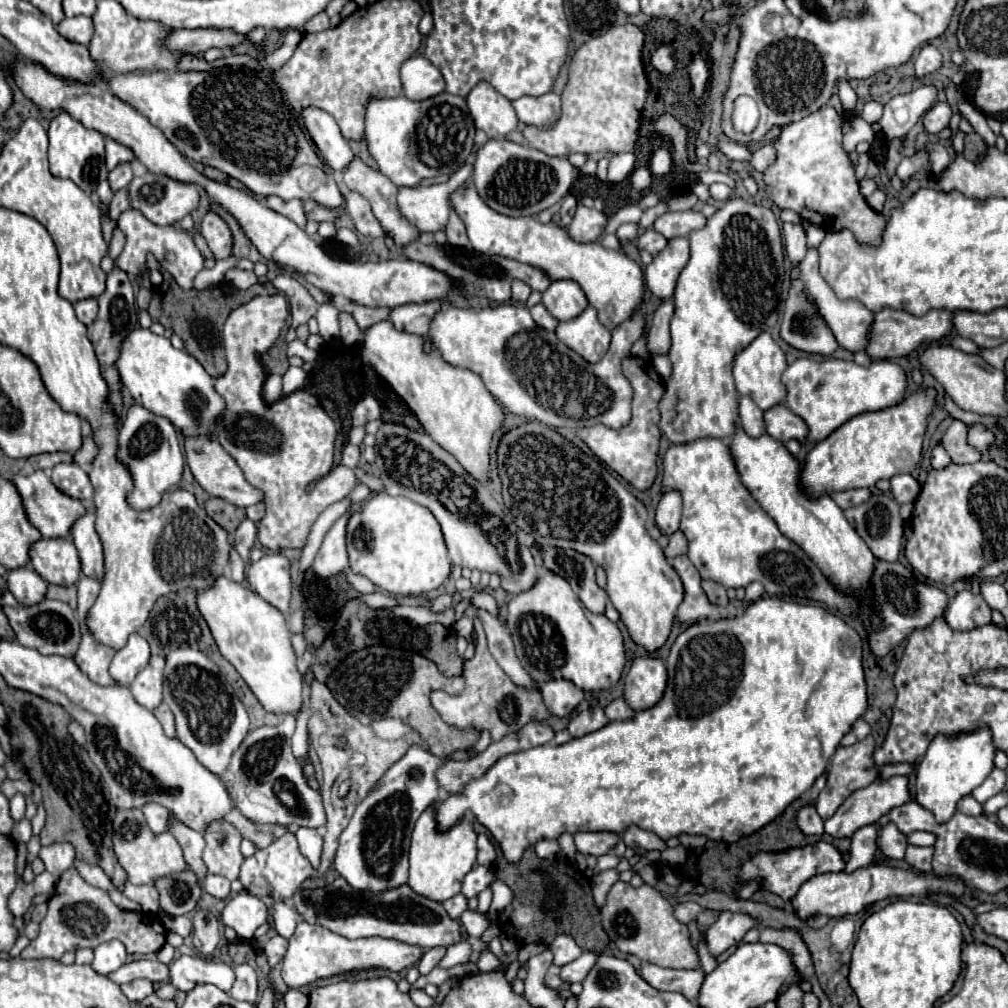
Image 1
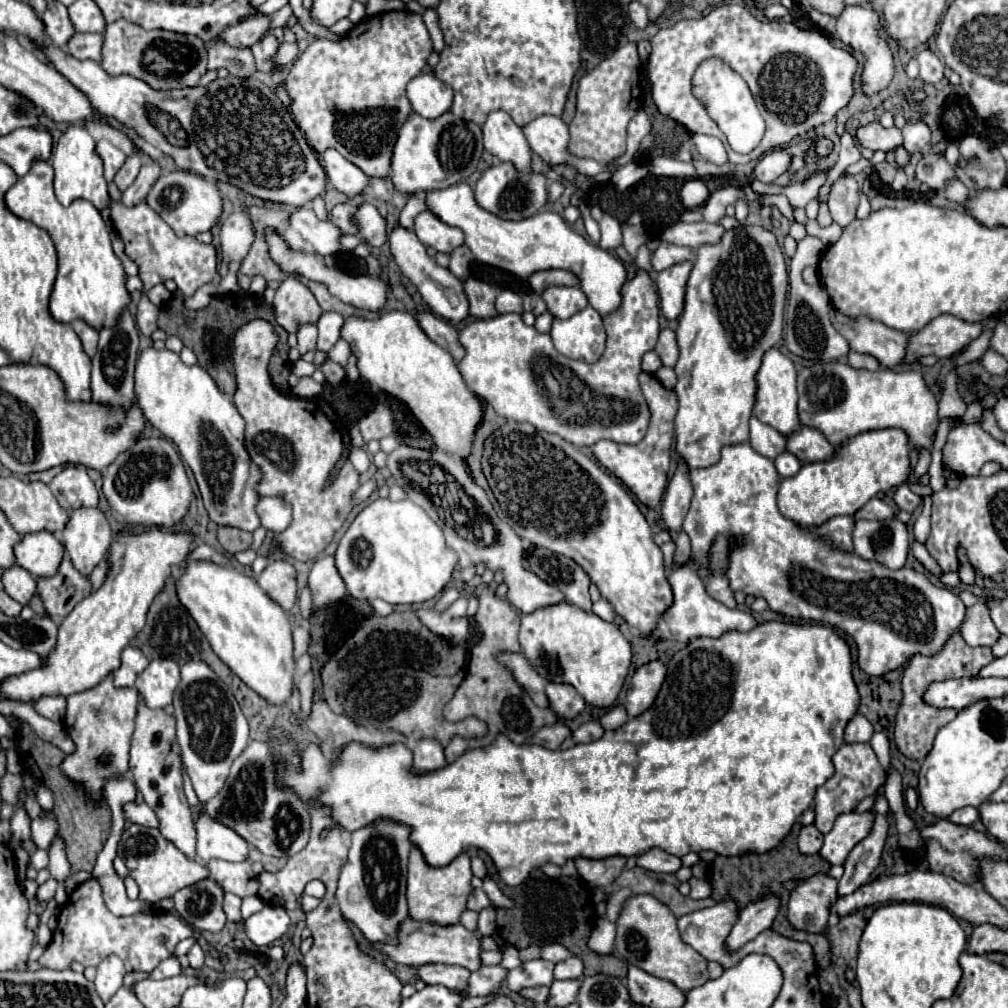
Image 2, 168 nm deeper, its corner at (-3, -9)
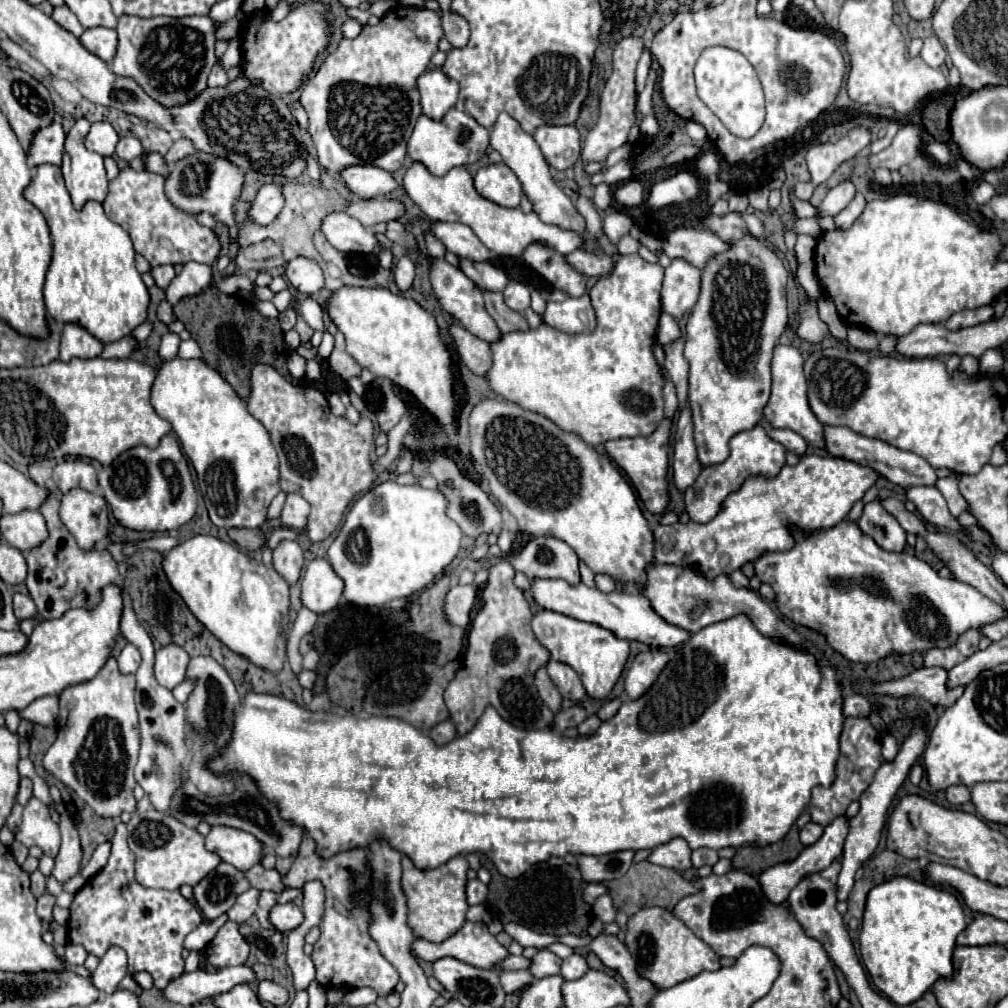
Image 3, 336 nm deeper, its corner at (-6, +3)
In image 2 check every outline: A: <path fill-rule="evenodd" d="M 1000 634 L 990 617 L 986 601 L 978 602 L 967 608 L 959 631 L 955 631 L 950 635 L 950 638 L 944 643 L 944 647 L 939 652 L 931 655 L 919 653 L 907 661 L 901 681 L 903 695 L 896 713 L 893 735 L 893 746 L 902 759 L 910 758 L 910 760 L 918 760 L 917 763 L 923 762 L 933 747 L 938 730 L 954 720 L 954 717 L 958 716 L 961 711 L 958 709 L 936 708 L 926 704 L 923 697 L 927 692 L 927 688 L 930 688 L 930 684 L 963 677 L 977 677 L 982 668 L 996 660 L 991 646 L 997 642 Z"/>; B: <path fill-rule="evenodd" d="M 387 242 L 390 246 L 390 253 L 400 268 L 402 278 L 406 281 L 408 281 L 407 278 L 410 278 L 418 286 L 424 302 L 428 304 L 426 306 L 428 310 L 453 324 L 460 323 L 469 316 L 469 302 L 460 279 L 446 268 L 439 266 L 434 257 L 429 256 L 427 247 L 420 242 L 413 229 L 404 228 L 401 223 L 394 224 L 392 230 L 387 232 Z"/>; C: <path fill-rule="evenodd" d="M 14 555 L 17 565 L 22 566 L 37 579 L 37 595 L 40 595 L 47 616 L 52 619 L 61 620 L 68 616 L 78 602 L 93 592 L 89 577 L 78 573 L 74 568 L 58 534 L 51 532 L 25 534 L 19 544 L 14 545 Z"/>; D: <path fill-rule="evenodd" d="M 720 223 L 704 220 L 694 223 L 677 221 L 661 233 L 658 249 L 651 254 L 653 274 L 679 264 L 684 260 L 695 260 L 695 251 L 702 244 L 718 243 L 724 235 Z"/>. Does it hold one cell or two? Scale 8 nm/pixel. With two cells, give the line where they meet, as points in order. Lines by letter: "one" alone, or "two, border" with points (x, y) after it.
A: two, border (959, 631), (961, 637), (971, 646), (985, 645), (990, 647)
B: one
C: two, border (66, 556), (62, 559), (57, 571), (53, 575), (40, 576), (37, 579)
D: two, border (661, 241), (665, 240), (669, 243), (684, 245), (694, 251)

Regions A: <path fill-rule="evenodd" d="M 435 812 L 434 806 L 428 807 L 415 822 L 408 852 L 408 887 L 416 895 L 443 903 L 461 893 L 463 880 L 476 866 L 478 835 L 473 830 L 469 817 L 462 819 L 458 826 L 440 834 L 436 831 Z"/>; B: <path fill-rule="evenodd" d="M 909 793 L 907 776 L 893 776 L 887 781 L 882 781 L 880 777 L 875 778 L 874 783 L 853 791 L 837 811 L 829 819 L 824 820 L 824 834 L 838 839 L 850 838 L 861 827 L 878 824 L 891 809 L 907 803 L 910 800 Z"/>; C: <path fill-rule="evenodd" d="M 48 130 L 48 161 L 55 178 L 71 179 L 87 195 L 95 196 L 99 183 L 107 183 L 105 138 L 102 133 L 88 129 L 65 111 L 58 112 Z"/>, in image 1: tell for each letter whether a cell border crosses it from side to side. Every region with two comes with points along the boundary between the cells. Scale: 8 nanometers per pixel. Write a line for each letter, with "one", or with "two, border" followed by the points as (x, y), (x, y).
A: one
B: one
C: one

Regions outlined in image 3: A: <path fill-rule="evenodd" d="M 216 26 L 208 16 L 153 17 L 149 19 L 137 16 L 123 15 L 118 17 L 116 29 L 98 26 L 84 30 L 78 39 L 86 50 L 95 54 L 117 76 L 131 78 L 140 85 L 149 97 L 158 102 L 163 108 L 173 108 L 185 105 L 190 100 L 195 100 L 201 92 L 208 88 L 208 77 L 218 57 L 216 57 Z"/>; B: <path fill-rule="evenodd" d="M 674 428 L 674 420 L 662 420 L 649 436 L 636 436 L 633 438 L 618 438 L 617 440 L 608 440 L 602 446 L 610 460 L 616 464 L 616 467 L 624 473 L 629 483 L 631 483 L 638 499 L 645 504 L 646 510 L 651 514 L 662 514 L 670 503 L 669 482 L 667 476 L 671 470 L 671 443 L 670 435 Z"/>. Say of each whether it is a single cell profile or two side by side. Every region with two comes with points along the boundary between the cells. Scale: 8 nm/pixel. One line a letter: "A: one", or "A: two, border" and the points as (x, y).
A: two, border (116, 29), (116, 52), (110, 64)
B: one

